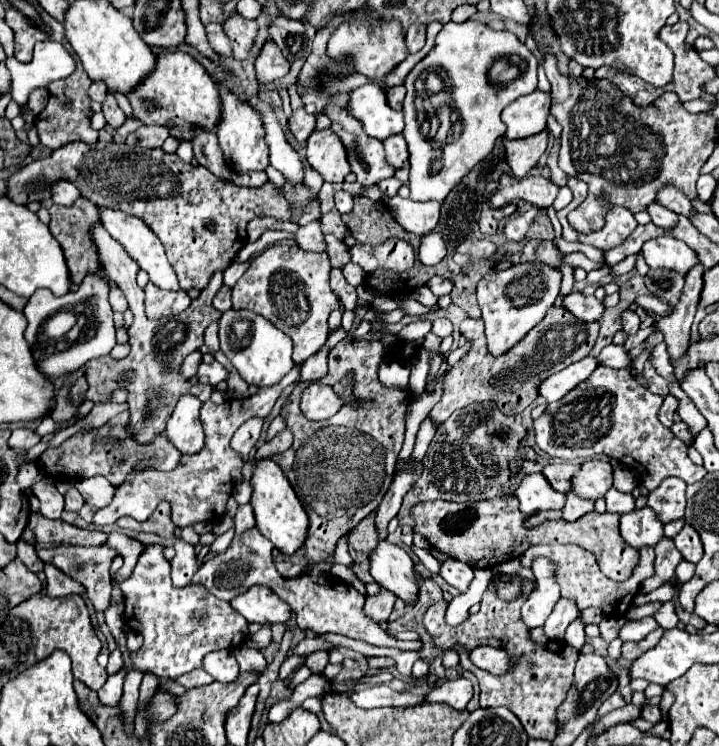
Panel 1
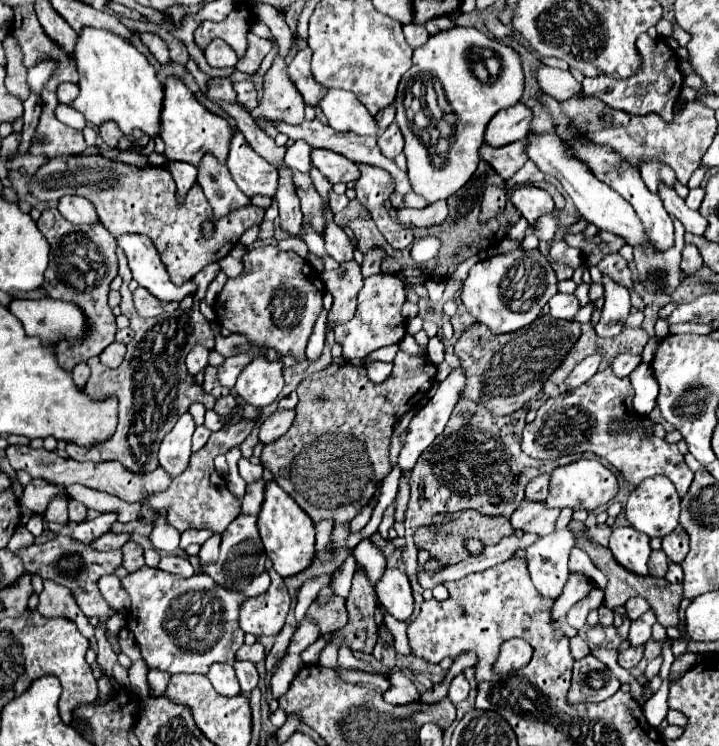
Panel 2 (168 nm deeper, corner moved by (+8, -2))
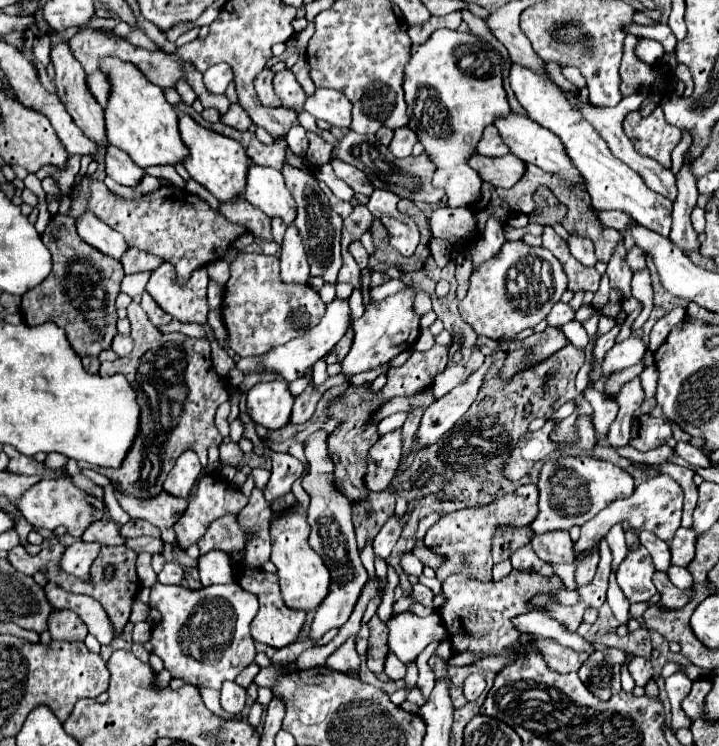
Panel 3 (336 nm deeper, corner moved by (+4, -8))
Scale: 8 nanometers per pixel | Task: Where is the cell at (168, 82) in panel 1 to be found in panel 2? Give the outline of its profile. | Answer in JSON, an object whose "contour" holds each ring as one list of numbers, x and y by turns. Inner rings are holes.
{"contour":[[174,77,166,79,162,109,162,141,166,143,166,159,184,161,198,167,202,155,212,153,220,163,224,163,224,159,228,157,230,139,232,127,228,125,226,119,206,111,182,81]]}

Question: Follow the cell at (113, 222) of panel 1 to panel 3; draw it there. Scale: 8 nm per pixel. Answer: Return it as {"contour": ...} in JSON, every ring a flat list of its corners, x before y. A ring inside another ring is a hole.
{"contour":[[166,263,150,271,146,291,174,319,182,323,206,323,206,317,208,317,206,285,208,281,210,277,206,269,202,269,202,271,196,271,196,277,192,277,184,289,180,289,172,277,172,265]]}

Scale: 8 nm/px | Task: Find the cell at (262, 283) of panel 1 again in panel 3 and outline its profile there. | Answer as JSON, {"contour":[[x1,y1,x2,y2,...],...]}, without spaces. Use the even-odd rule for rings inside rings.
{"contour":[[246,253,230,265,230,279,224,289,220,311,228,329,230,347,240,357,252,357,276,345,284,345,306,333,312,325,318,325,326,313,326,305,308,283,282,281,278,257]]}

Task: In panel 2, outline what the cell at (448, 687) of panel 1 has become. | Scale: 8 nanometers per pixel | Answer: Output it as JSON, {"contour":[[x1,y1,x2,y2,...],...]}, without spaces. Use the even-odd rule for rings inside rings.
{"contour":[[464,673,456,675,456,677,452,679,450,691,448,691,448,699,450,699,454,705,458,705,460,701,464,701,464,699,468,697,468,693,470,693,470,683,466,681]]}

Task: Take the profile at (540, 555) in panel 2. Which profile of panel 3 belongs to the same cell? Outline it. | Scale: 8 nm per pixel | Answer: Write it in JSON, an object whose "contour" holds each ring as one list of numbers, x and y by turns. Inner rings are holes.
{"contour":[[664,475,650,477,648,481,644,481,642,485,638,485,628,499,614,501,612,505,608,505,606,509,602,509,596,517,592,517,586,525,582,525,580,527,580,539,574,541,574,553,576,555,584,553,588,547,592,547,594,543,598,543,598,539,604,537,614,523,620,523,620,521,629,522,634,531,650,531,658,539,662,539,662,541,668,543,668,541,672,541,676,529,680,527,682,499,684,499,682,489,680,489,680,485,672,477,664,477]]}

